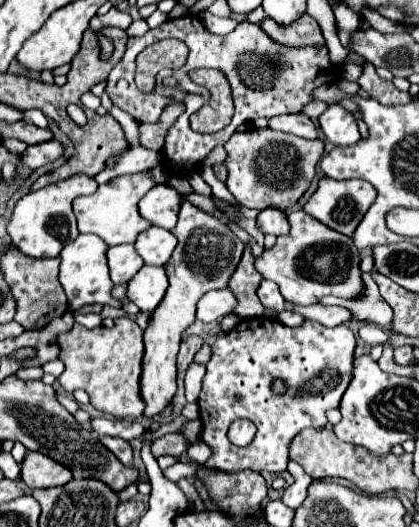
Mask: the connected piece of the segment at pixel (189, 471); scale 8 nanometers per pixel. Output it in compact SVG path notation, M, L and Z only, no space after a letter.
M180 460L163 473L167 479L172 482L177 482L181 478L193 477L197 471L198 463L194 460Z

